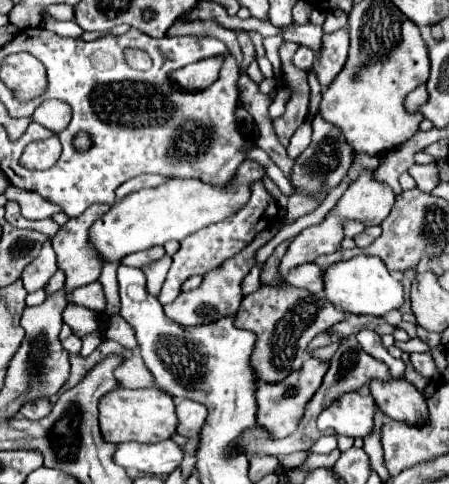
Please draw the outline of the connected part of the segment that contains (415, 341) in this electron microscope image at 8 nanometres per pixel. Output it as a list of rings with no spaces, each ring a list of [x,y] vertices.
[[[411,338],[406,342],[395,340],[394,344],[398,348],[400,348],[403,352],[408,352],[408,353],[413,353],[413,352],[421,353],[429,350],[428,345],[423,341],[421,341],[419,338]]]

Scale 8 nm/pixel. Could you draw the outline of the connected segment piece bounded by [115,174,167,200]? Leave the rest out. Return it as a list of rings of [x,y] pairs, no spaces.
[[[141,174],[141,176],[135,176],[135,178],[127,180],[125,184],[121,184],[121,186],[117,188],[115,196],[117,196],[117,200],[121,200],[121,198],[125,198],[127,194],[131,194],[131,192],[135,192],[135,190],[155,188],[155,186],[163,184],[165,180],[167,180],[167,178],[163,178],[163,176],[155,176],[155,174]]]

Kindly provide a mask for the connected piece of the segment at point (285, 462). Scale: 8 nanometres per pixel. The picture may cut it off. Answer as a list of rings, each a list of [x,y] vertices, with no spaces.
[[[308,450],[286,455],[282,460],[280,460],[279,466],[281,466],[281,468],[298,467],[307,459],[309,455],[310,452]]]

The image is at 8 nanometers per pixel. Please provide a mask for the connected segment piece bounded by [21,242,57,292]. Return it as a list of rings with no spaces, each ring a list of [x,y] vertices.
[[[43,244],[41,248],[41,254],[33,260],[31,266],[27,266],[23,270],[23,286],[27,292],[37,292],[39,288],[45,286],[45,282],[49,280],[49,276],[53,276],[53,272],[57,270],[57,264],[55,264],[55,252],[51,248],[51,244]]]

